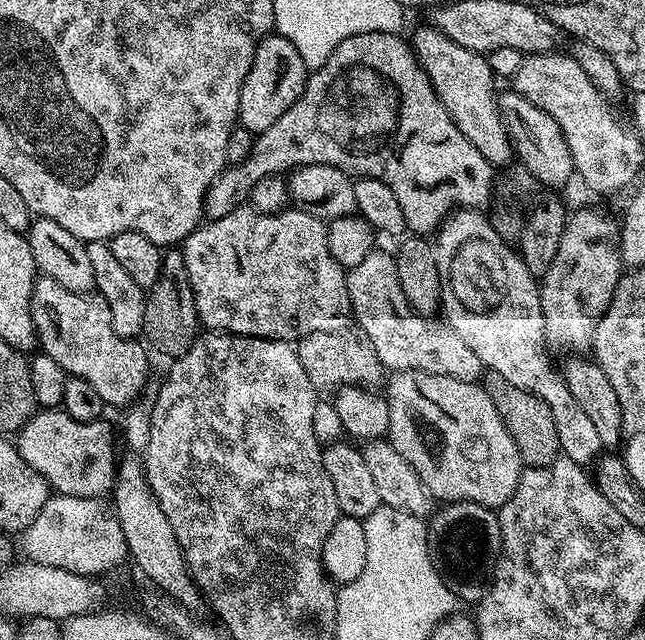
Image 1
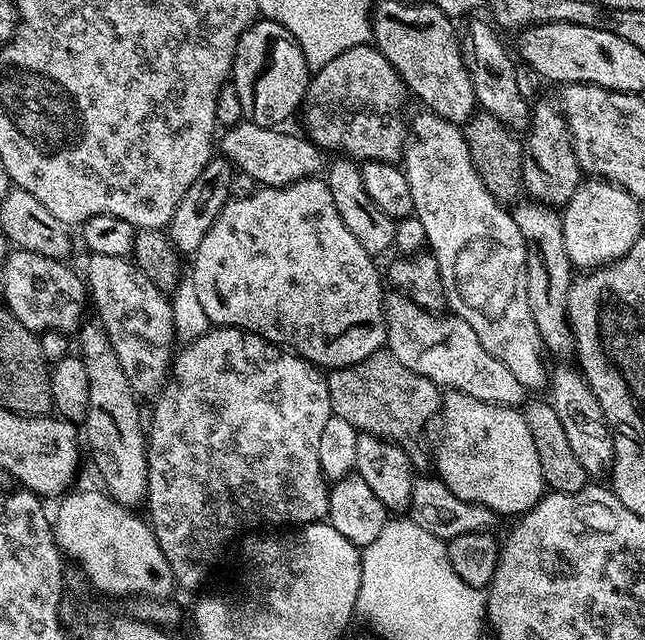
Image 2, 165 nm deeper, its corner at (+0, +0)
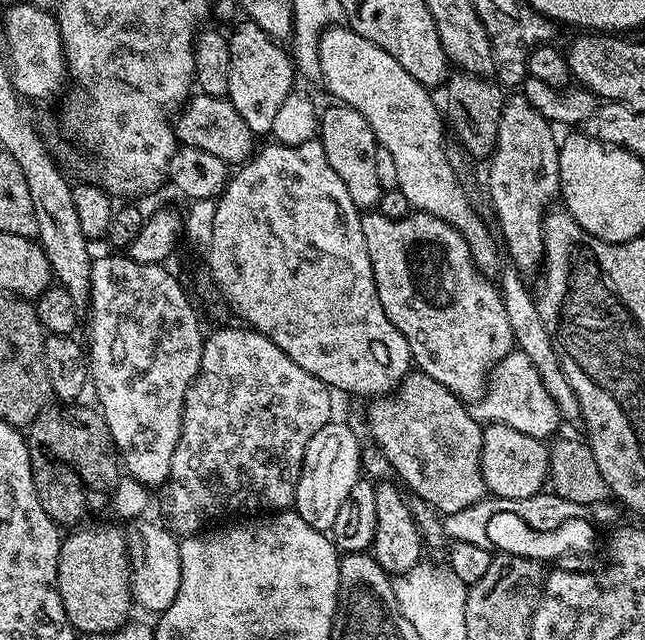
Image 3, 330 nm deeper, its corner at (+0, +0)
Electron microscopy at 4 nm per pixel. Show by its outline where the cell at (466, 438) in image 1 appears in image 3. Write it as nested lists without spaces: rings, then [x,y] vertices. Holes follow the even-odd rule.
[[[488,424],[484,428],[484,437],[482,438],[480,469],[484,487],[493,497],[509,502],[515,502],[515,500],[528,502],[531,501],[532,496],[542,492],[548,480],[548,449],[545,441],[530,438],[530,434],[522,434],[522,430],[514,430],[505,424]]]

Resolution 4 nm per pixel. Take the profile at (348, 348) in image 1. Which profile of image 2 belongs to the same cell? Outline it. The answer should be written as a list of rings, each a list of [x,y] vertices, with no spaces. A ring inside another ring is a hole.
[[[387,350],[376,352],[370,358],[352,366],[331,369],[326,379],[334,416],[346,418],[346,422],[350,422],[350,426],[354,426],[357,433],[379,436],[381,440],[391,440],[409,454],[415,453],[415,448],[419,446],[420,439],[424,436],[424,427],[427,426],[428,419],[431,416],[433,419],[440,409],[442,392],[438,385],[433,380],[414,374],[414,370],[406,370],[406,366],[402,366],[402,362],[398,362],[398,358],[394,358]]]

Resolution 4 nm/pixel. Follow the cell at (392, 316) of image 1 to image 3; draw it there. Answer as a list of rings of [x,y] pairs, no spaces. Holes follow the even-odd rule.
[[[513,350],[493,366],[492,373],[488,375],[484,397],[475,401],[470,411],[475,420],[505,424],[514,430],[522,430],[522,434],[530,434],[530,438],[542,441],[555,437],[556,427],[562,424],[558,406],[554,398],[550,398],[546,386],[542,386],[542,378],[534,368],[534,362],[530,362],[530,358],[526,358],[526,354],[519,350]]]

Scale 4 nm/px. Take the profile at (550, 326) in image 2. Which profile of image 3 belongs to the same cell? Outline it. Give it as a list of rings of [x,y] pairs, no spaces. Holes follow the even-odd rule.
[[[512,94],[507,97],[504,109],[501,111],[501,125],[498,126],[496,148],[493,149],[488,165],[488,196],[492,199],[492,208],[496,211],[496,220],[504,234],[502,242],[508,246],[506,254],[512,258],[511,263],[525,277],[541,271],[544,263],[544,217],[548,203],[557,199],[560,191],[560,146],[558,136],[552,133],[553,125],[545,116],[538,114],[530,102],[526,102],[523,94]]]

